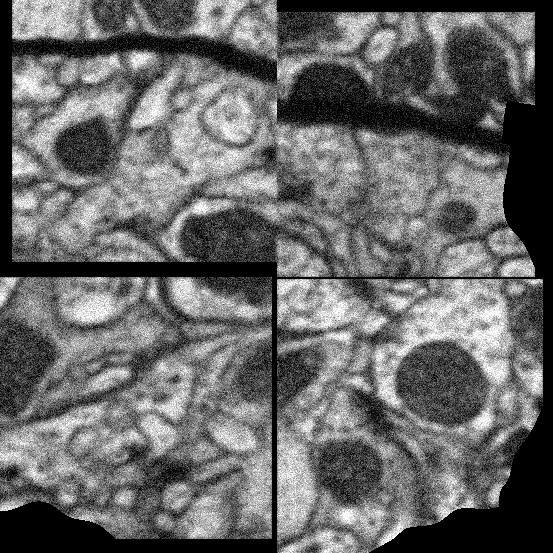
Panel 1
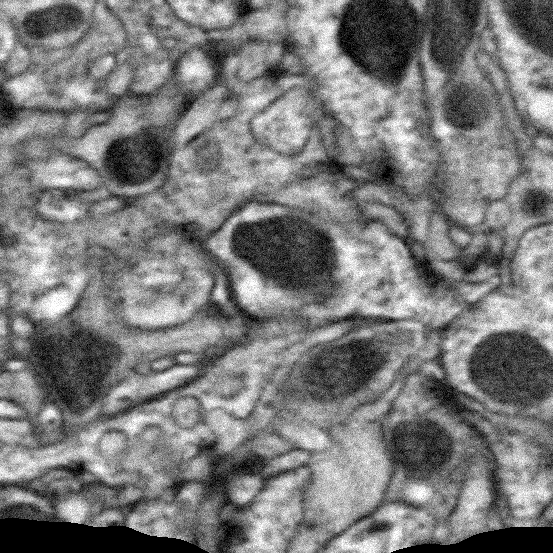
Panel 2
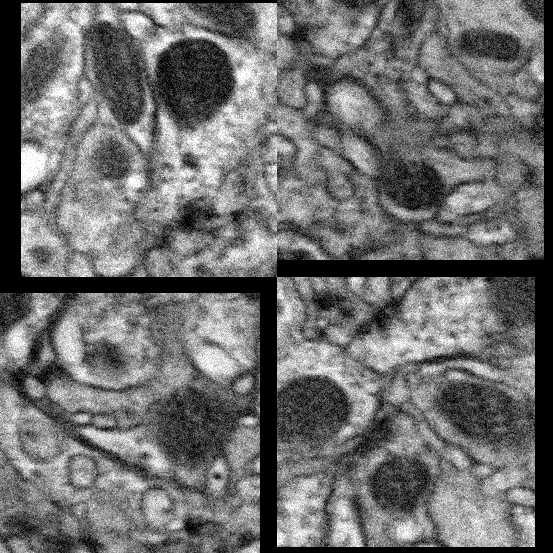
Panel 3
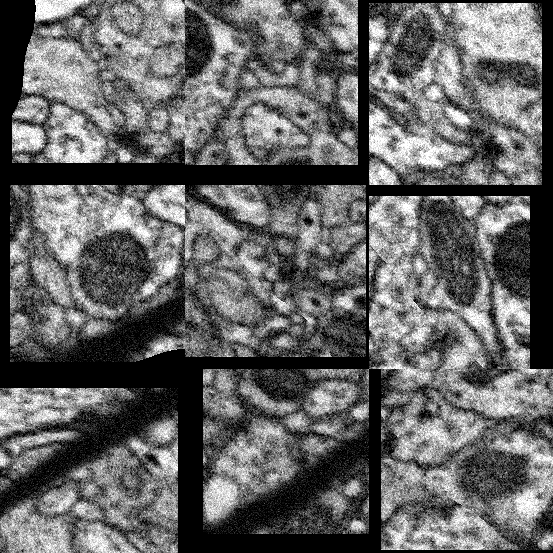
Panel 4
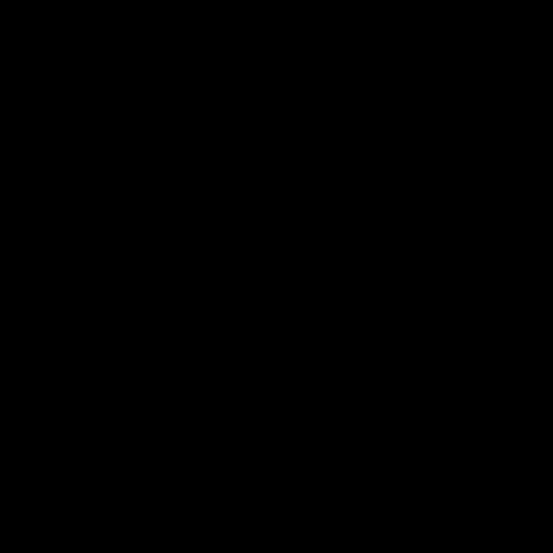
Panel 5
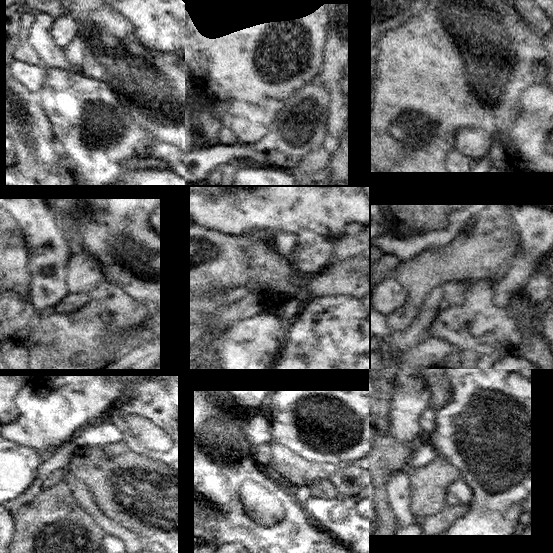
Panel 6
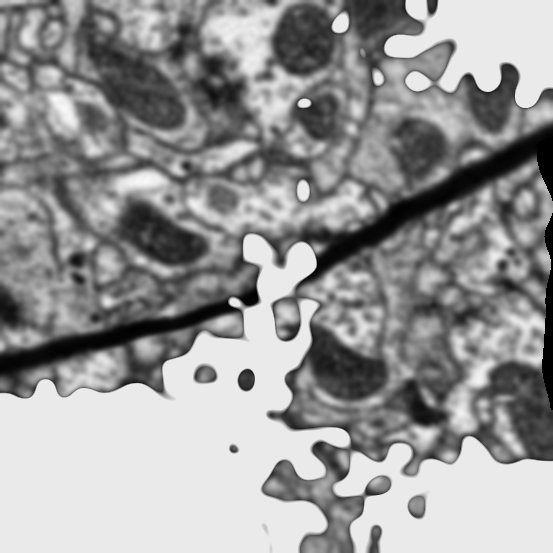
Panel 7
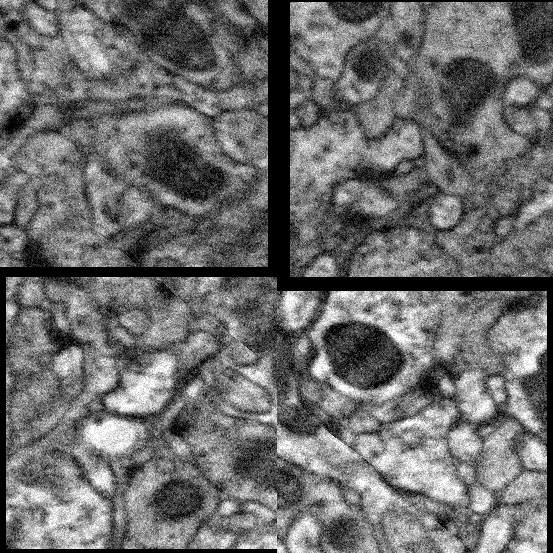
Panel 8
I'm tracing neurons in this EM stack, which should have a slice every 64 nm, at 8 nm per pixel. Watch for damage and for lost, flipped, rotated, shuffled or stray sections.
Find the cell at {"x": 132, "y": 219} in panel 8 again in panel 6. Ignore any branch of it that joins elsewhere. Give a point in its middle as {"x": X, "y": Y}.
{"x": 85, "y": 273}

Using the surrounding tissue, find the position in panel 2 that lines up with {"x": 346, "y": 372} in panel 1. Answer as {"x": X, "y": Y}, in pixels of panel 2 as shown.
{"x": 418, "y": 358}

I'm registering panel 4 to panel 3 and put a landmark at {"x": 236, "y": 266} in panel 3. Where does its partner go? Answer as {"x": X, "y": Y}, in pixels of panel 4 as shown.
{"x": 426, "y": 443}

